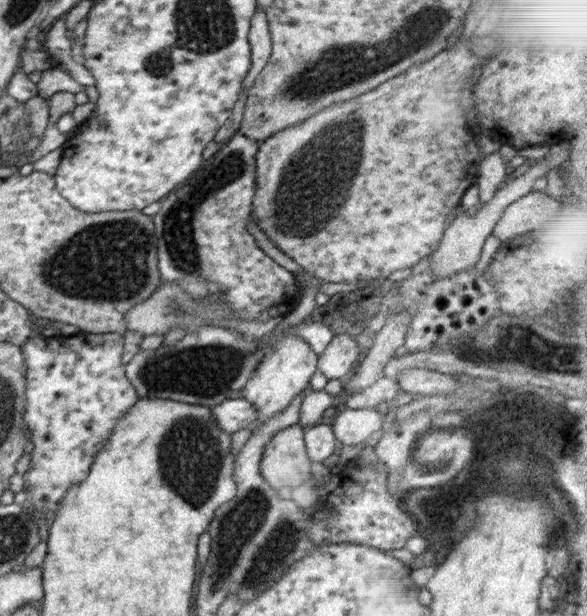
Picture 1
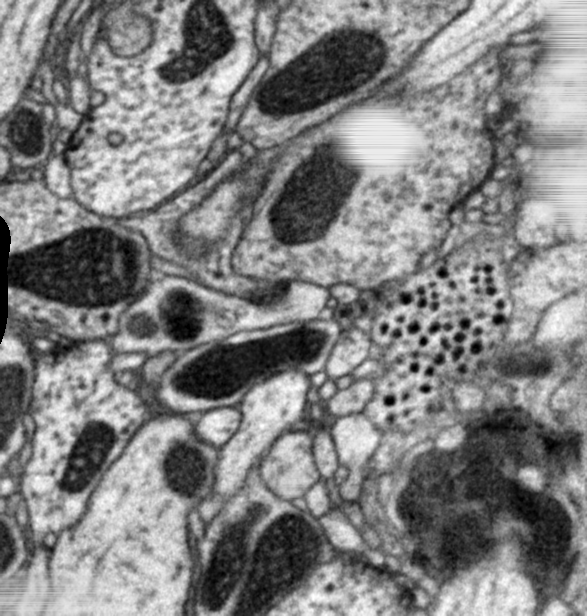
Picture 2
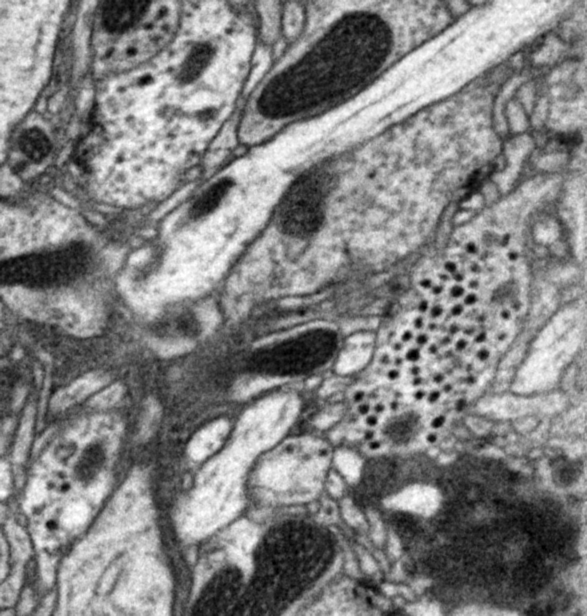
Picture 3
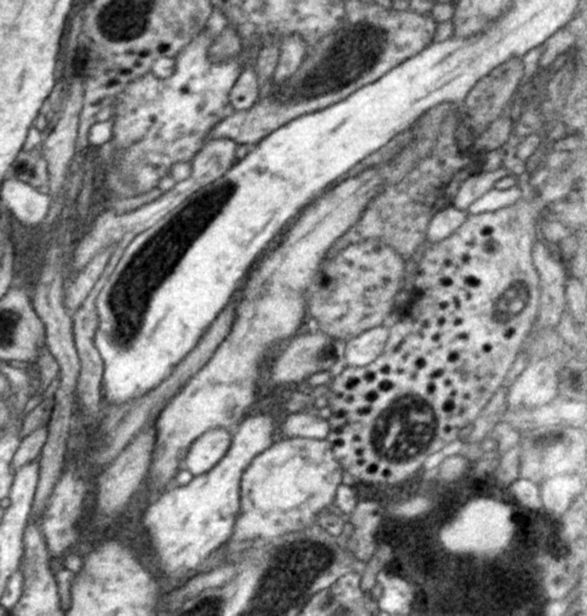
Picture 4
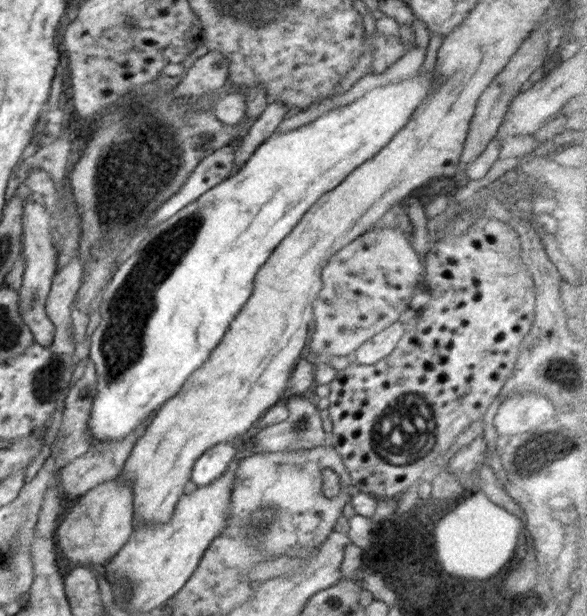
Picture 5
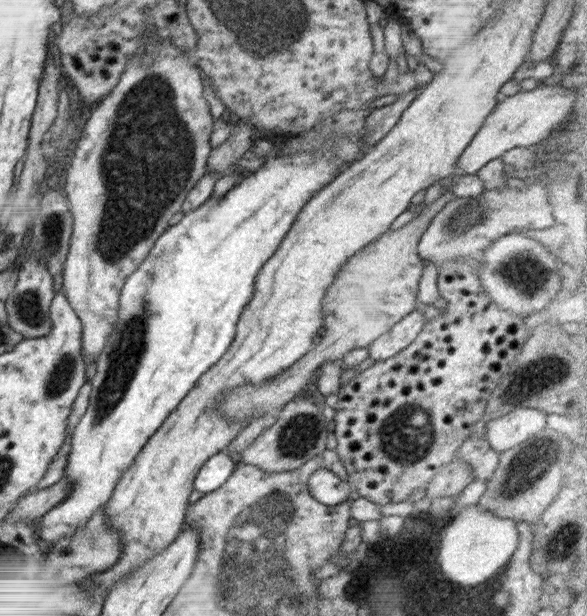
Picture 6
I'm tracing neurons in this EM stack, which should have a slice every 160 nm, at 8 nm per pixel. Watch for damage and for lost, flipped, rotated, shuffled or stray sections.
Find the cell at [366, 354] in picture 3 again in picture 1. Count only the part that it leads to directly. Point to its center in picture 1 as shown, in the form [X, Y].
[334, 363]

